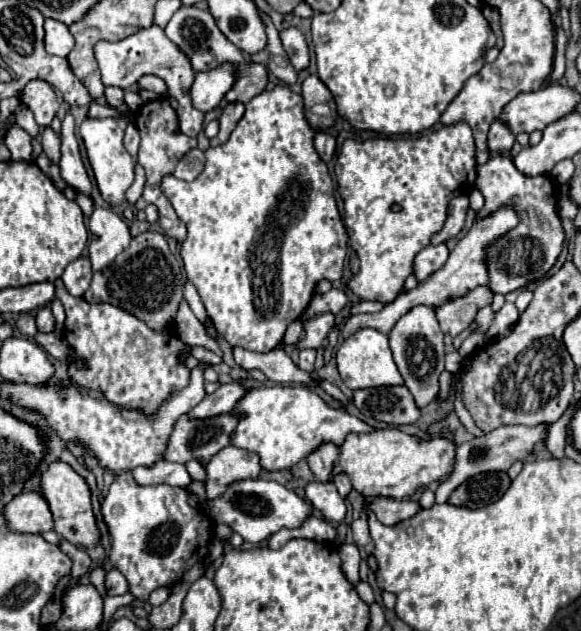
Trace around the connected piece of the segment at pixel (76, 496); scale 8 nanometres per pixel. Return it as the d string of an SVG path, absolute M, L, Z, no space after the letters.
M61 461L49 463L47 469L41 473L41 481L39 481L37 491L45 497L49 509L53 513L53 521L55 521L53 531L57 535L61 535L69 543L81 545L81 547L95 547L99 543L99 529L97 529L95 517L91 511L89 487L67 463L61 463Z

